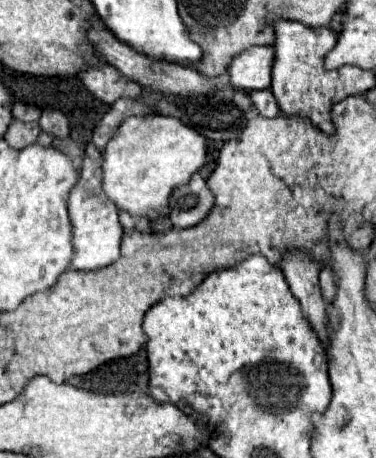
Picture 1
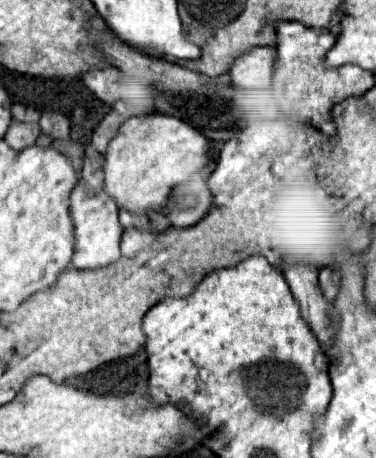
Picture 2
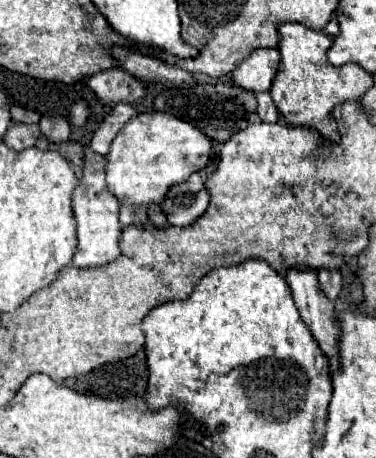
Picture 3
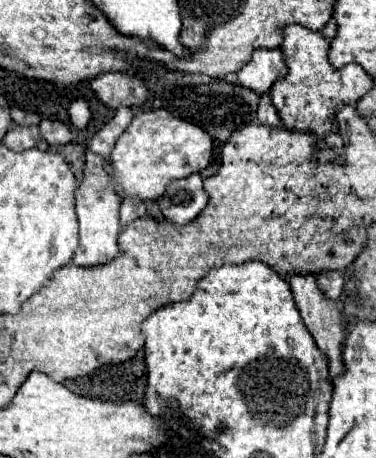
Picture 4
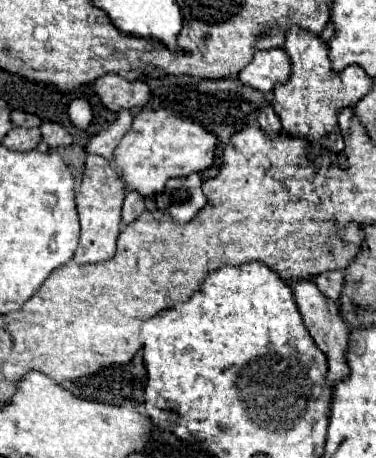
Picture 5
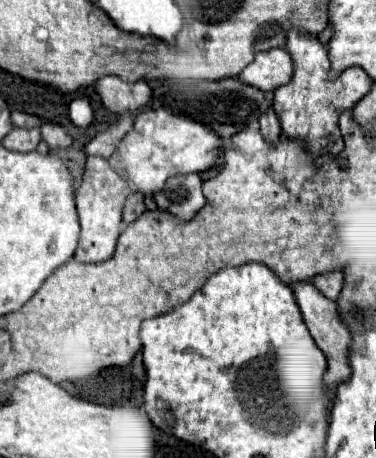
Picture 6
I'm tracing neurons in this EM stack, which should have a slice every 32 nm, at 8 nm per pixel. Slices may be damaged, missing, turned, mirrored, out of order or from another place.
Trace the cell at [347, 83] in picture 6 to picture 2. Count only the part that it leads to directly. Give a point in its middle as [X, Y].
[304, 88]

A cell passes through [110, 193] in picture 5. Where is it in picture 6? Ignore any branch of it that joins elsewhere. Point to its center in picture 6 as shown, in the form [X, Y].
[100, 201]

